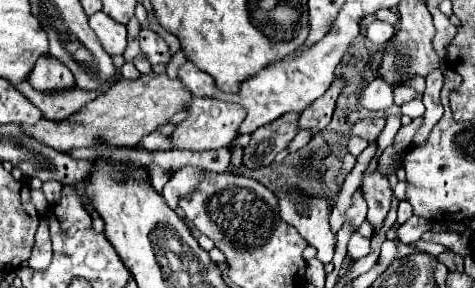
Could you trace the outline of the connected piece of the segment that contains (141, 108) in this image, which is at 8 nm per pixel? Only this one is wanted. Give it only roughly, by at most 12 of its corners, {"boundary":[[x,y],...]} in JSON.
{"boundary":[[178,78],[118,80],[26,134],[58,152],[136,146],[186,110]]}

